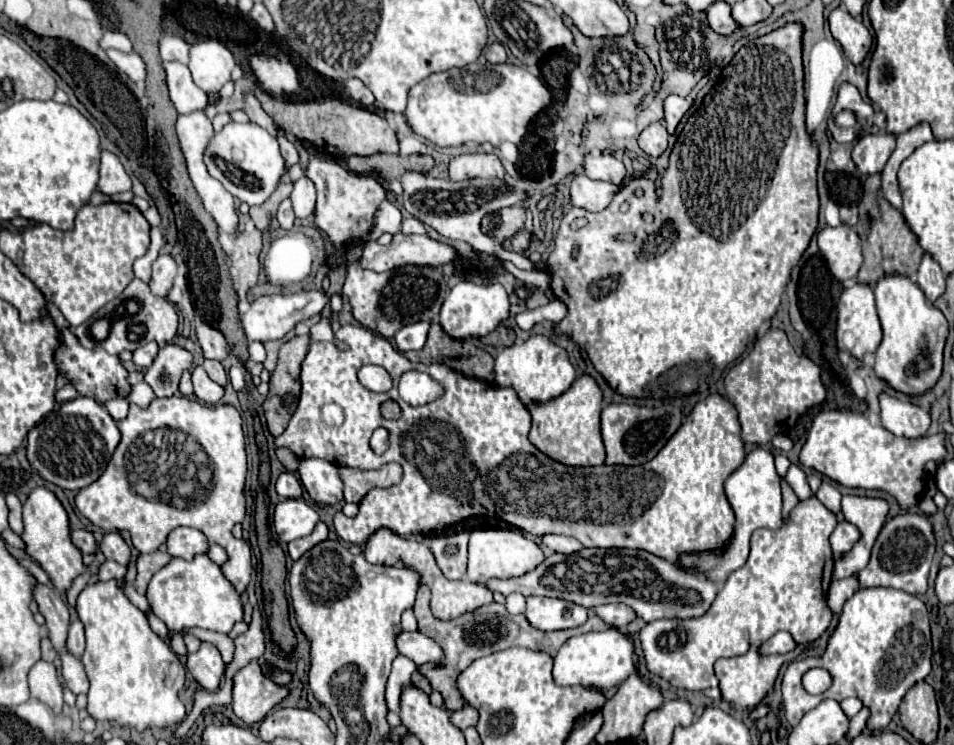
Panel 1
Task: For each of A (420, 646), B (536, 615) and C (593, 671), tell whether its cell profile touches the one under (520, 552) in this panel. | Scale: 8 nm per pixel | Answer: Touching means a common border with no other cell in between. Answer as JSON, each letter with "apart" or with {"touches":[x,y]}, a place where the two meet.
{"A":"apart","B":"apart","C":"apart"}

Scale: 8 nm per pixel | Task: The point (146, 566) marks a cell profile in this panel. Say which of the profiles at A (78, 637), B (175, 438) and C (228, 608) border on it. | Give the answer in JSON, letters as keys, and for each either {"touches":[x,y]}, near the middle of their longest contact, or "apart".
{"A":"apart","B":{"touches":[148,553]},"C":{"touches":[155,573]}}

